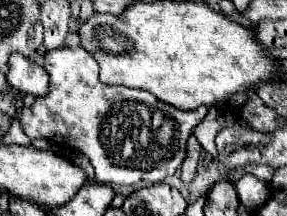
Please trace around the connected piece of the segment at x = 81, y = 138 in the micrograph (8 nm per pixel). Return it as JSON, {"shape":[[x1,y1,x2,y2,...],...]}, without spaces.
{"shape":[[56,48,46,52,44,70,50,76,50,86,46,96,38,96,30,108,22,108,18,114,26,136,46,138,58,144,66,144,82,152,96,170,96,182,100,184,156,184,162,182,178,170,186,156,186,140,192,130,202,122,208,108,200,106,196,110,180,110,160,102,156,96,144,90,134,90,126,86,104,86,98,80,96,60,84,48]]}

